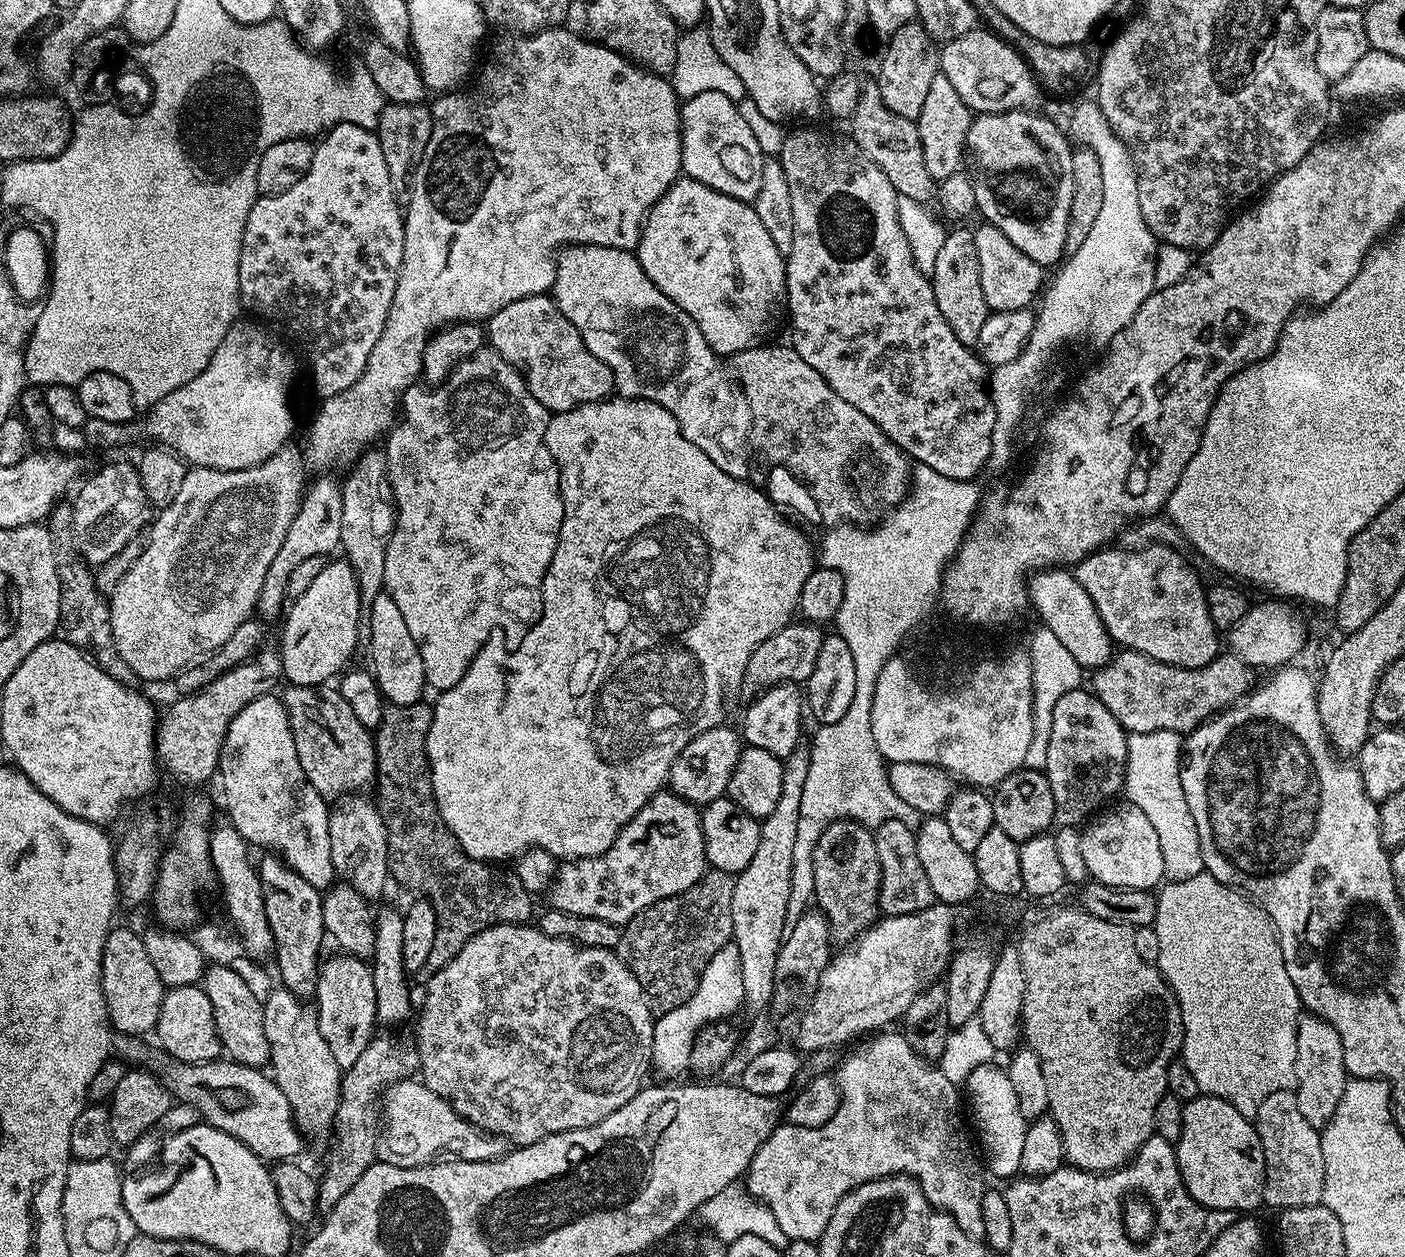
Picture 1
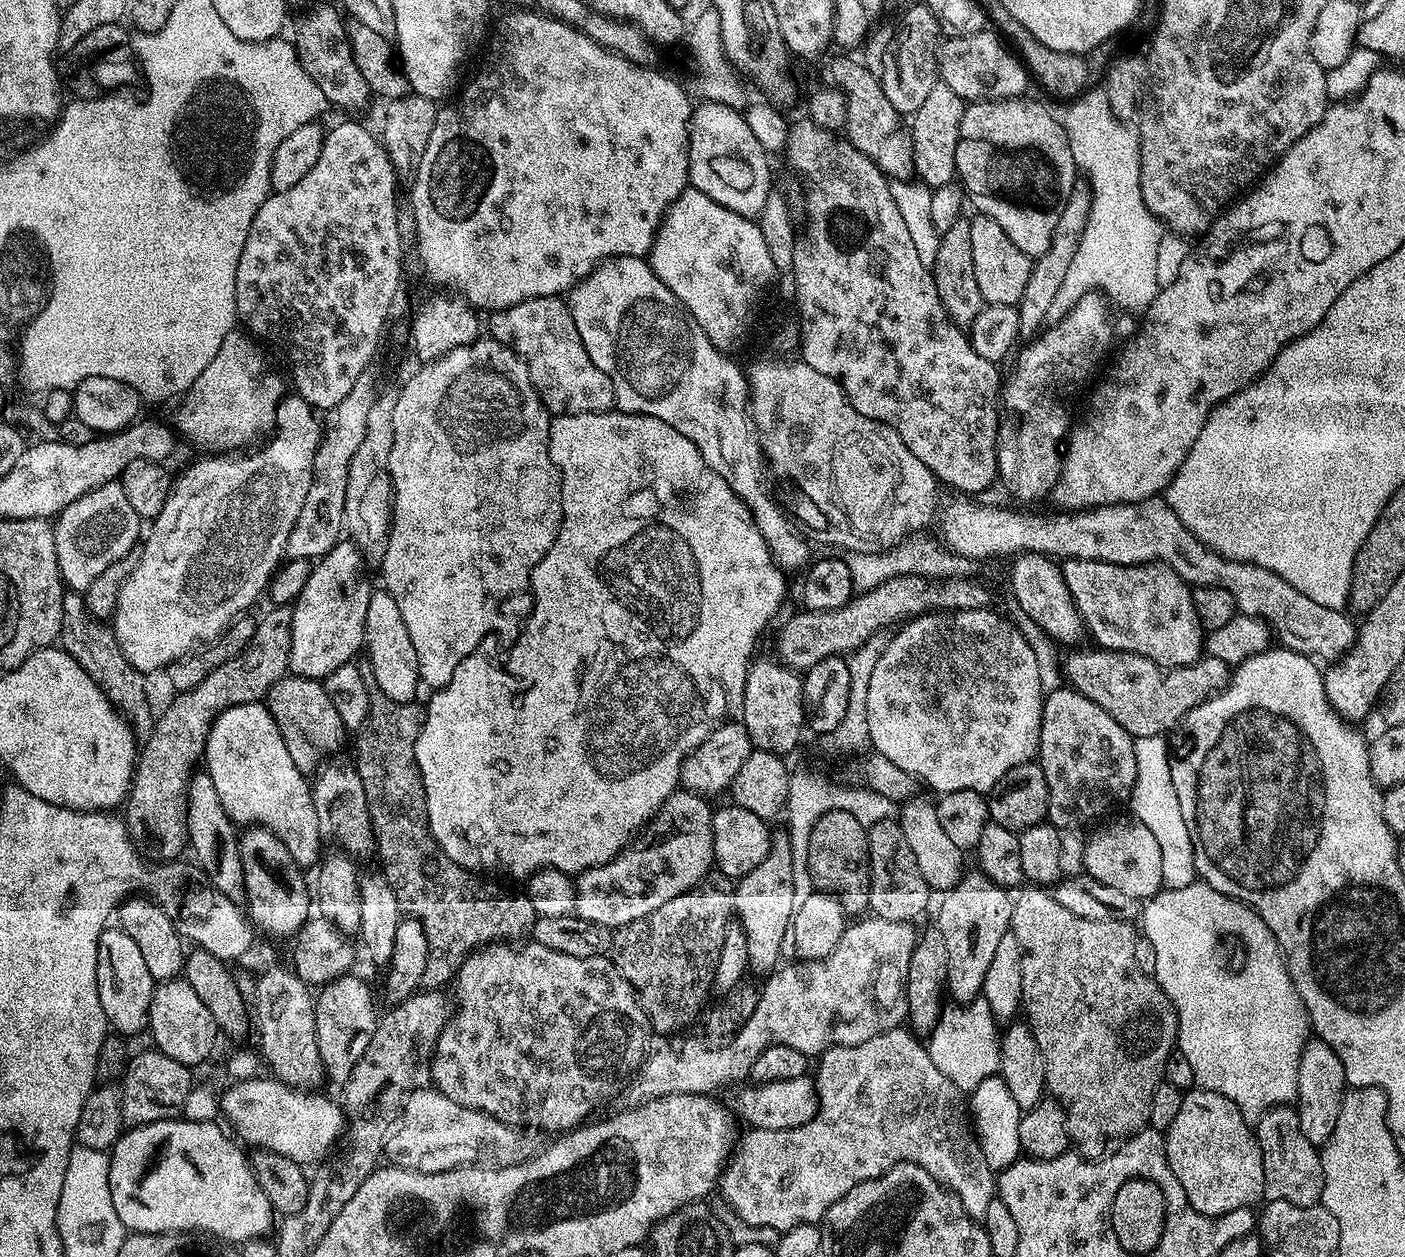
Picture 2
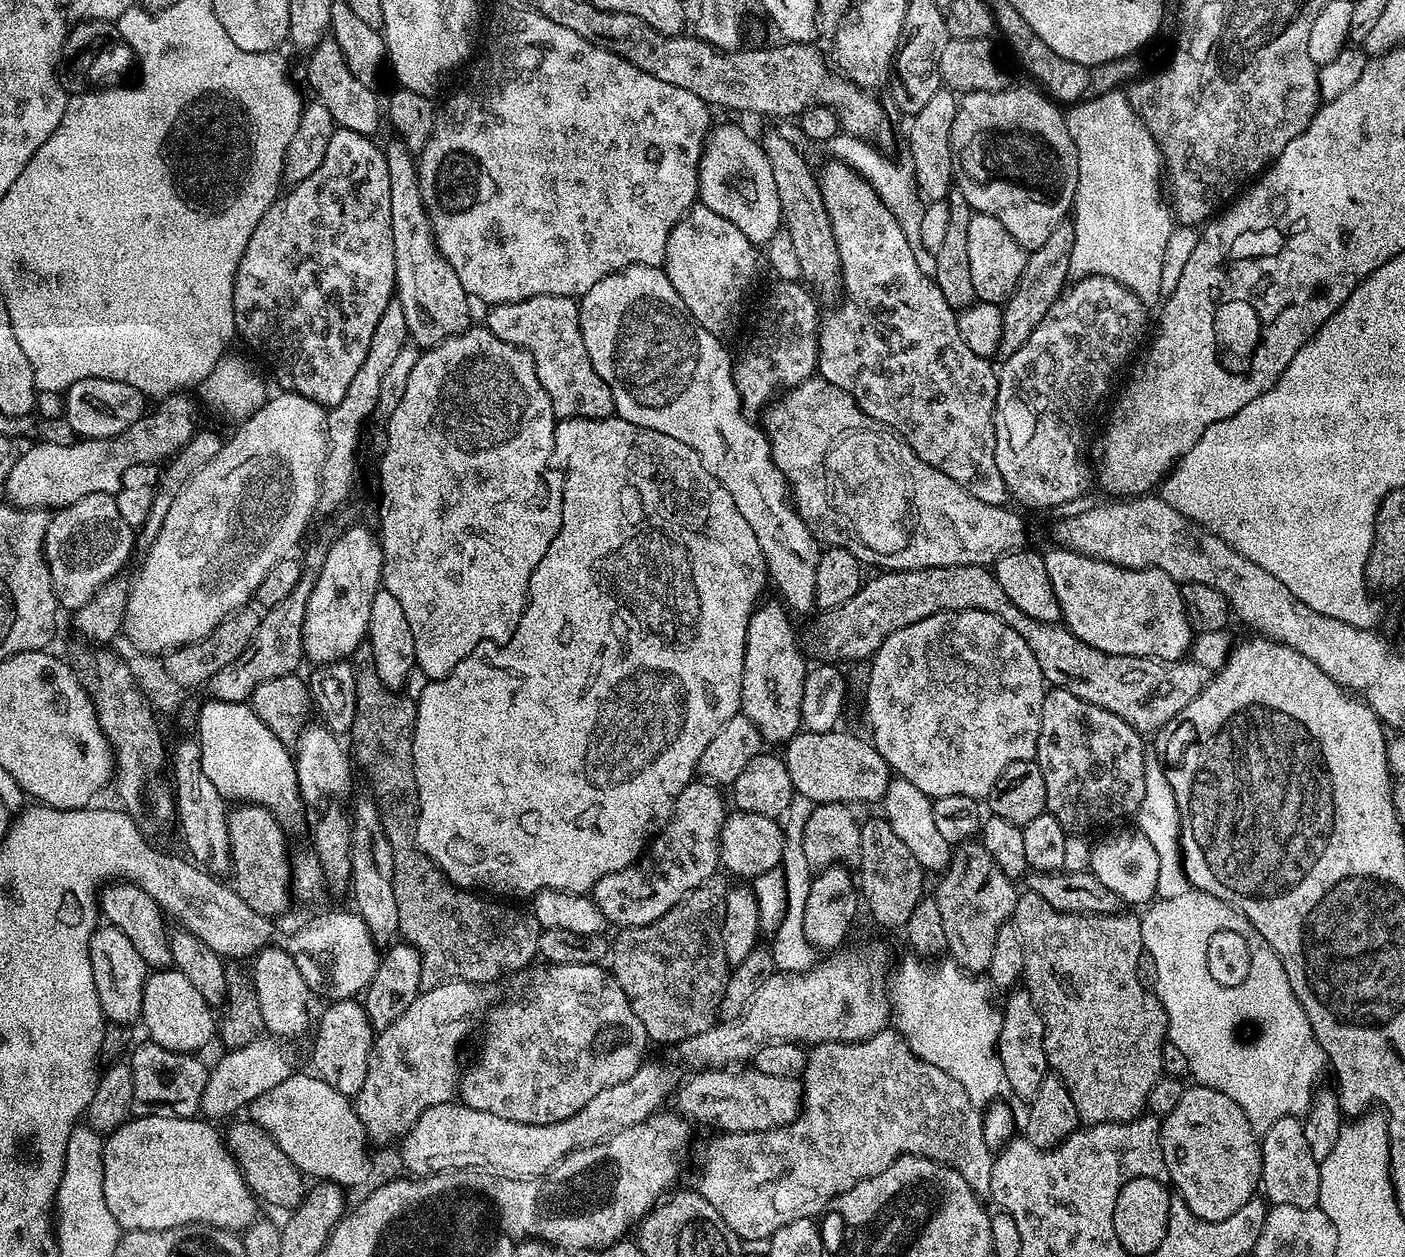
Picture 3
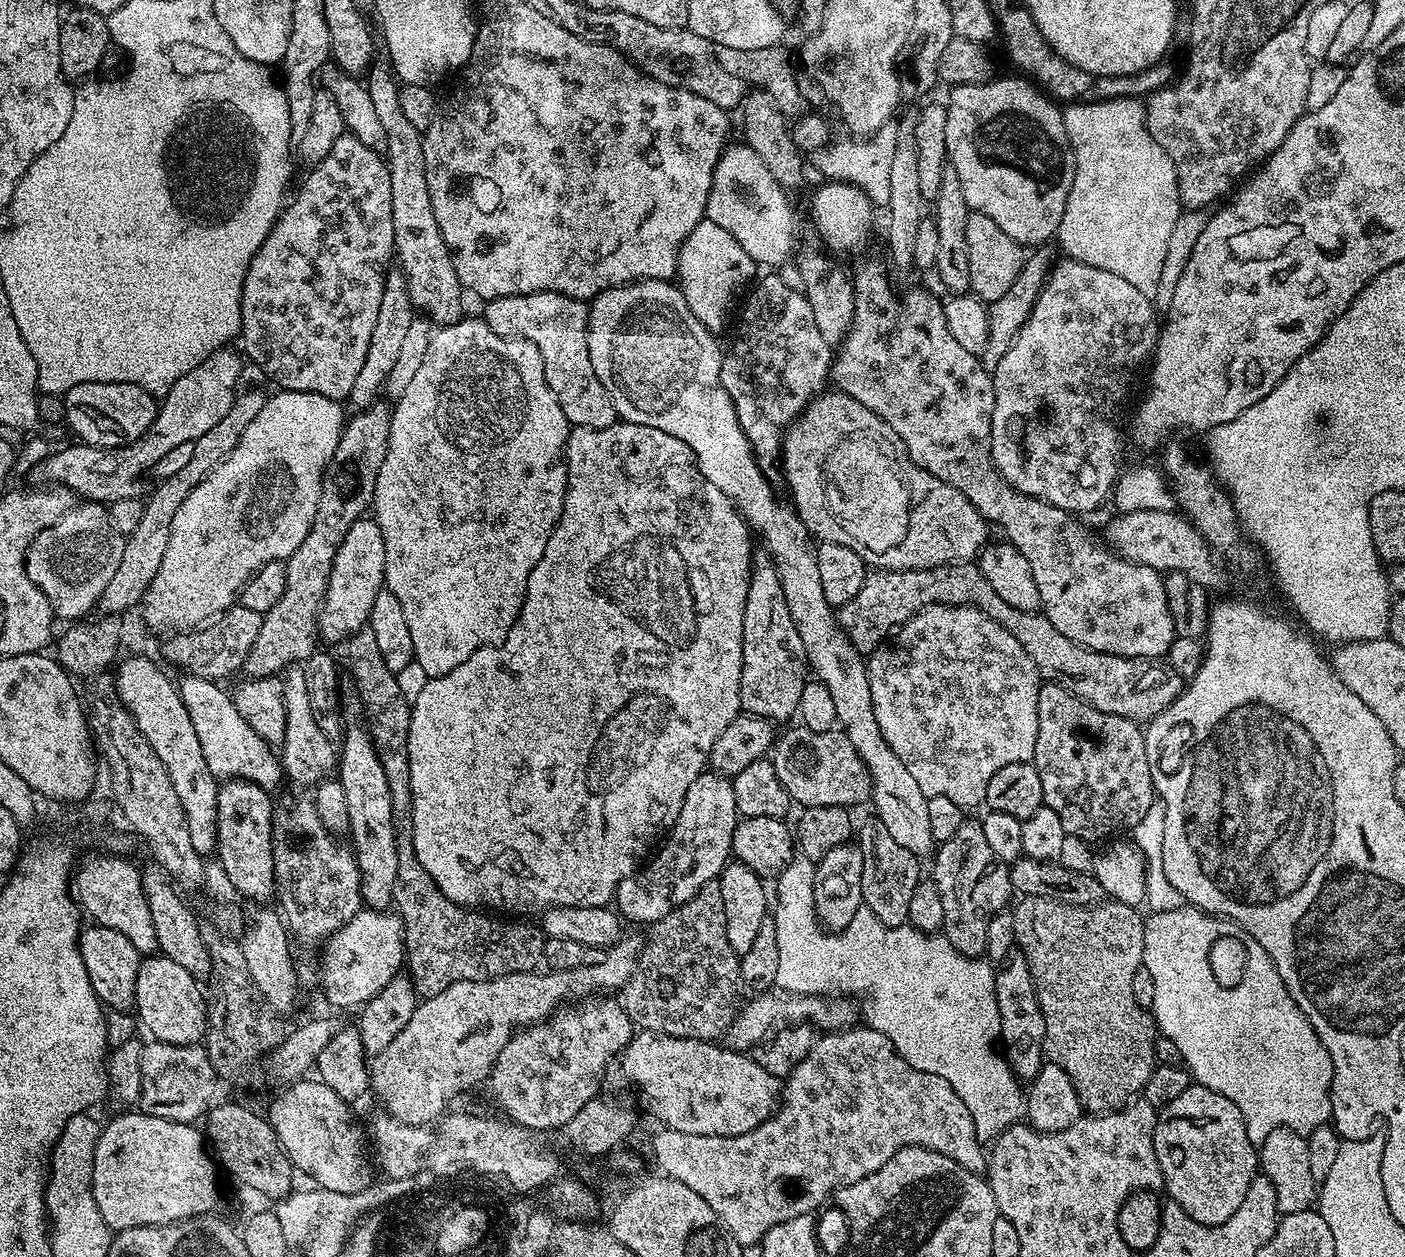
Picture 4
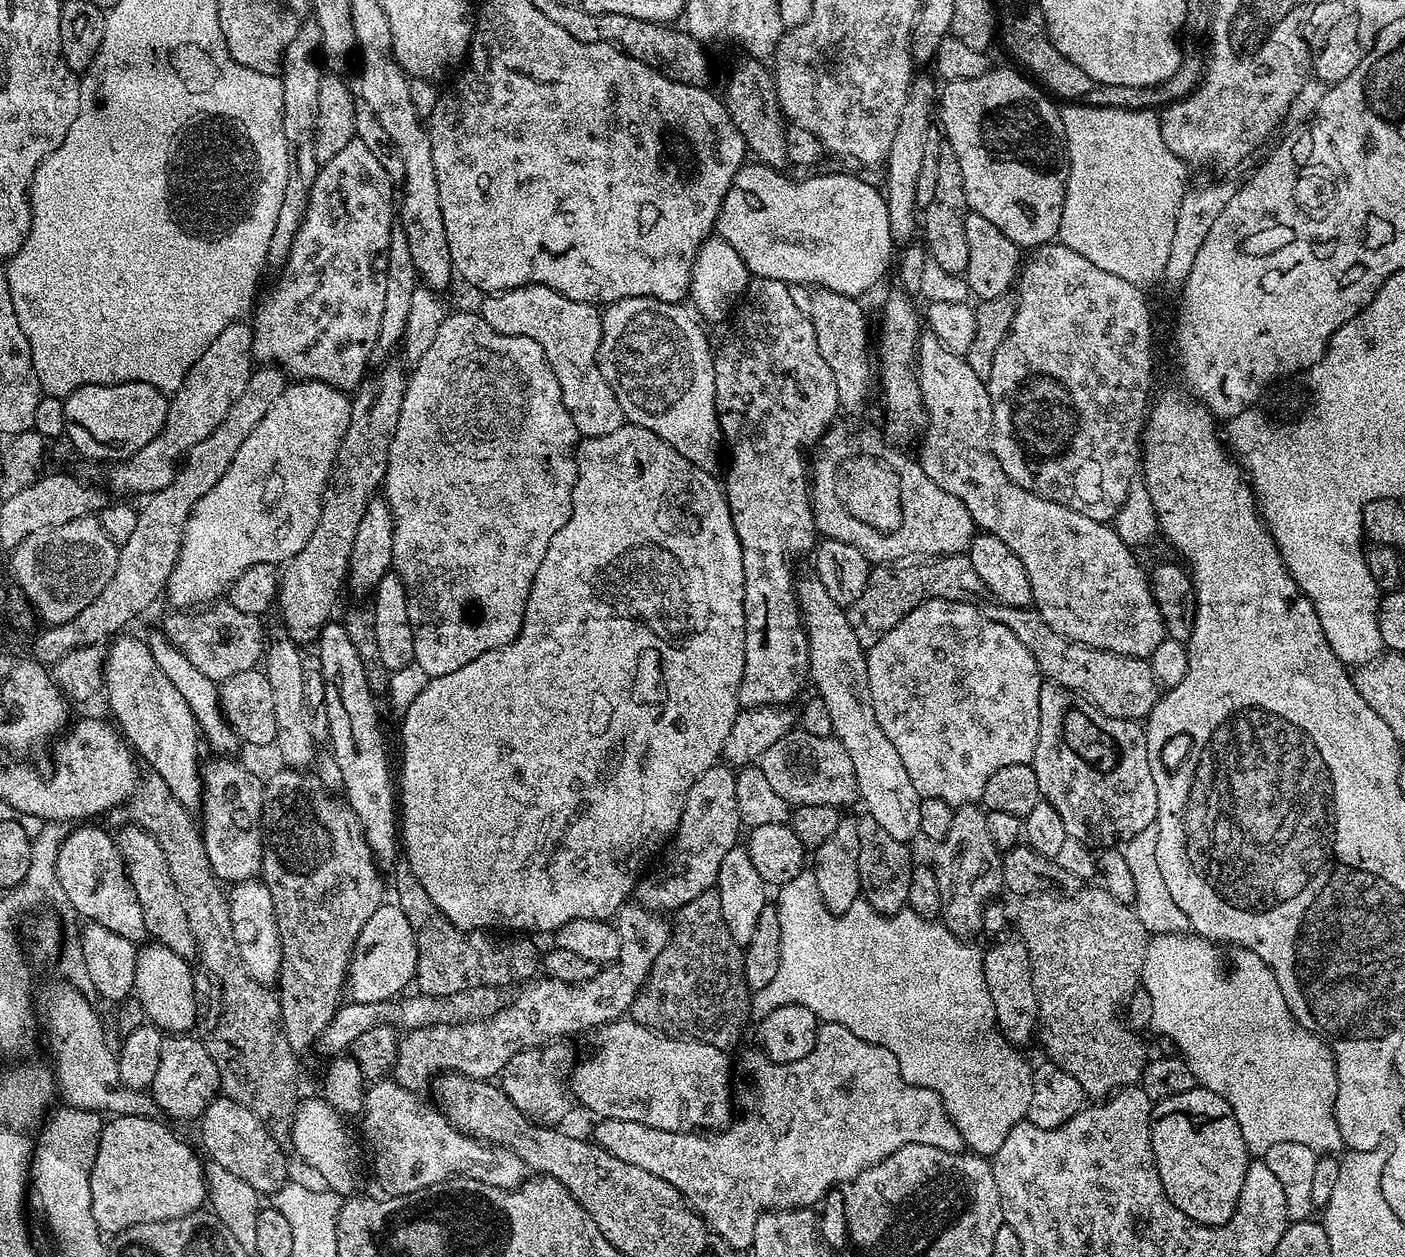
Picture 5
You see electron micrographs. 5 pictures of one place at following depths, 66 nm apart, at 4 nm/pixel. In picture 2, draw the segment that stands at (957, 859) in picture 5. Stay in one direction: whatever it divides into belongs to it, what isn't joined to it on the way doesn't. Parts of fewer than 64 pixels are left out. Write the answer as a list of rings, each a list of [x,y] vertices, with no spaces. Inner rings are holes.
[[[979,870],[965,871],[958,883],[950,891],[943,893],[939,900],[940,909],[936,912],[934,924],[946,942],[946,990],[949,997],[955,999],[955,1003],[971,1003],[981,995],[983,979],[993,961],[998,942],[1012,927],[1014,900],[1009,889],[988,880],[986,874]]]

